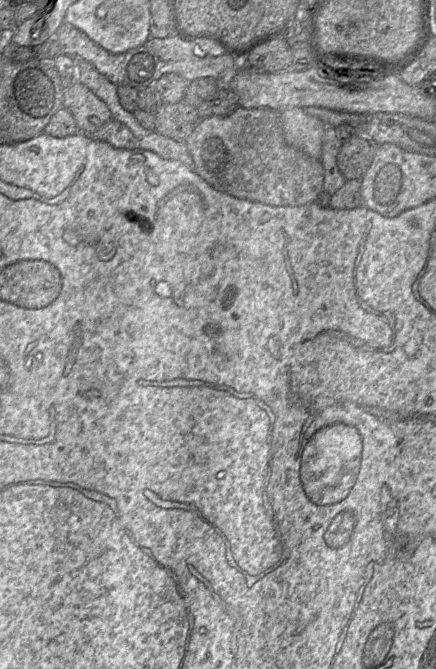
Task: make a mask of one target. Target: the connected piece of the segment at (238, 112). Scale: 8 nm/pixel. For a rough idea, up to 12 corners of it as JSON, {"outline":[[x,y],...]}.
{"outline":[[280,112],[200,118],[185,144],[216,190],[270,206],[316,202],[321,161]]}

